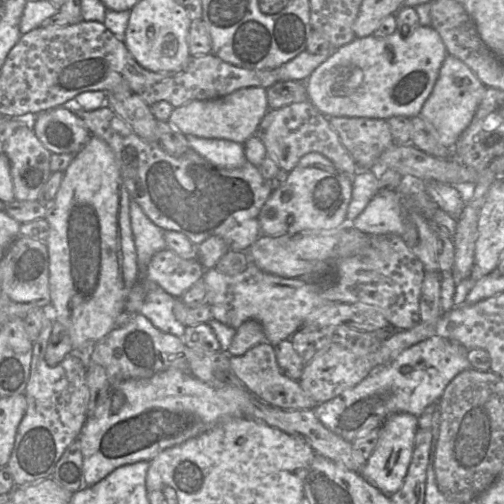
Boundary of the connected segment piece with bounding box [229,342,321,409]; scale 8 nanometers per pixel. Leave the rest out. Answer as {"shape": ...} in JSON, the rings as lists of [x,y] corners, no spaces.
{"shape":[[[268,342],[259,343],[243,355],[230,356],[231,368],[246,389],[262,401],[282,409],[314,409],[321,404],[310,398],[297,380],[283,374],[277,363],[274,347]]]}

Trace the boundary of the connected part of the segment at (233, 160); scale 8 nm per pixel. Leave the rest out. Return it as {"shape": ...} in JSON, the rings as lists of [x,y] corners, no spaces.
{"shape":[[[185,136],[192,150],[218,167],[237,169],[247,162],[244,154],[244,144],[225,139]]]}

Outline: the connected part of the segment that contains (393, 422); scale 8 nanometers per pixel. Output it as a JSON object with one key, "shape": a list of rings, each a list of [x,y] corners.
{"shape":[[[396,413],[380,427],[378,443],[362,469],[362,475],[387,495],[397,492],[407,474],[414,450],[418,417],[410,413]]]}

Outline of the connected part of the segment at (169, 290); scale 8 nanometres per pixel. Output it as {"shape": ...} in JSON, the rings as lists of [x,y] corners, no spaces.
{"shape":[[[165,248],[150,260],[145,279],[158,284],[167,294],[180,298],[185,291],[202,281],[205,269],[197,259],[184,259]]]}

